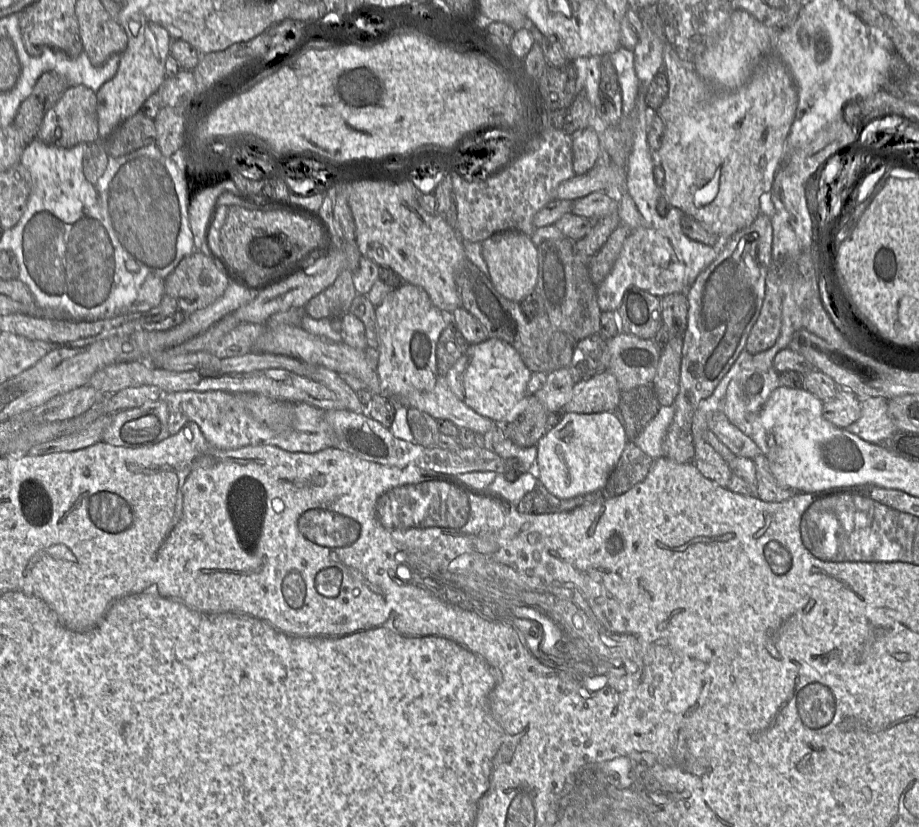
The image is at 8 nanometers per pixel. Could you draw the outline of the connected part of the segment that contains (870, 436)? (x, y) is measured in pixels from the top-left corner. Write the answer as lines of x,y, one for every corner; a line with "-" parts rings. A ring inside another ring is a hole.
883,397
860,399
860,418
845,429
872,444
891,437
896,427
888,416
888,400

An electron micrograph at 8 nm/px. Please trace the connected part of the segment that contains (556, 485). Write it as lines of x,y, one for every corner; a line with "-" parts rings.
613,411
582,414
566,412
561,422
548,430
537,443
536,467
529,470
552,495
569,499
595,492
603,488
609,475
617,465
628,442
625,427
620,423

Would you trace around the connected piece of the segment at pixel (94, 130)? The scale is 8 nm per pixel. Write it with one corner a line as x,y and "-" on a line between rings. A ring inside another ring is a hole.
85,85
68,87
45,114
37,138
47,145
61,148
99,141
96,92

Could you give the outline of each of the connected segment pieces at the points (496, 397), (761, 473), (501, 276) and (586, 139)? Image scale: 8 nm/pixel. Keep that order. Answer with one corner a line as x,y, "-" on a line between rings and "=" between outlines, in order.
488,338
468,347
448,370
446,381
455,396
477,414
503,425
510,422
508,414
524,403
529,395
527,383
531,374
513,346
497,338
=
759,454
753,458
756,466
756,496
763,501
781,502
801,493
780,486
772,475
767,458
=
501,231
482,241
481,245
489,279
498,293
519,303
535,291
538,279
538,249
528,235
520,231
=
586,127
573,137
573,170
575,175
589,172
597,163
601,143
596,130

